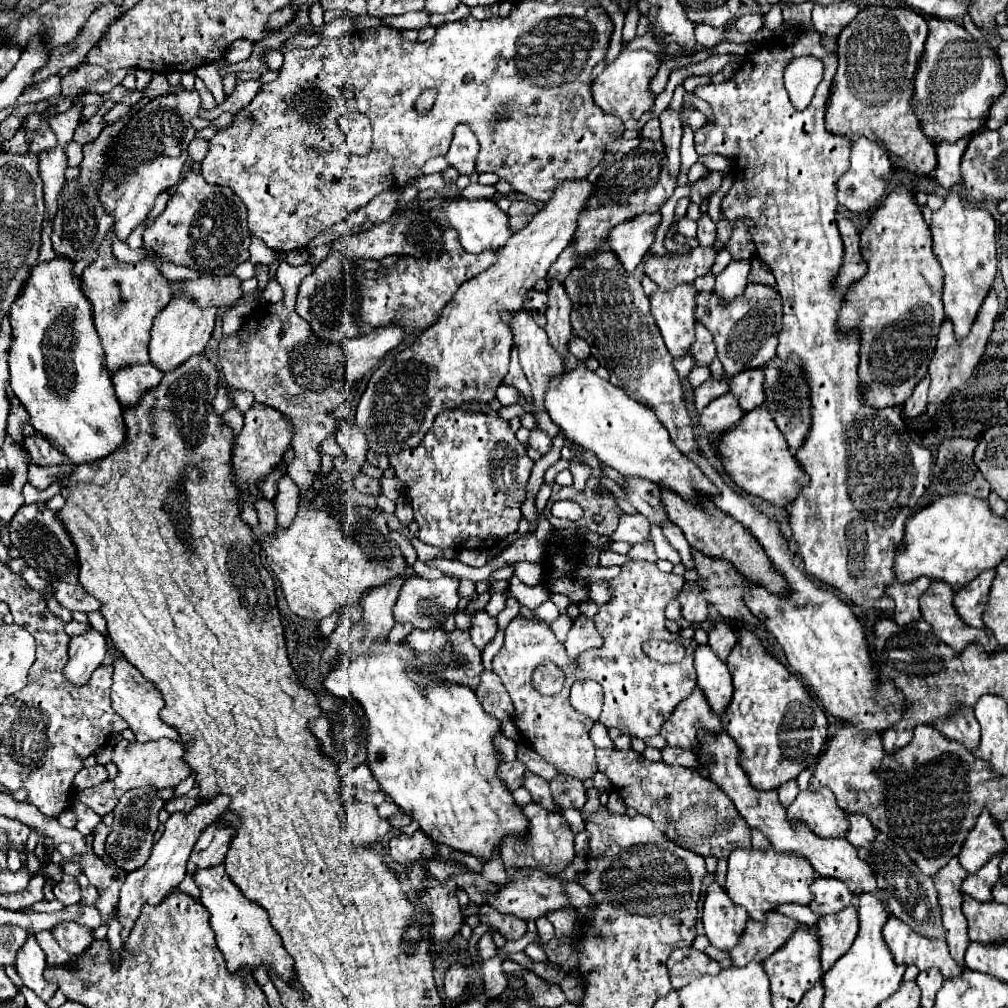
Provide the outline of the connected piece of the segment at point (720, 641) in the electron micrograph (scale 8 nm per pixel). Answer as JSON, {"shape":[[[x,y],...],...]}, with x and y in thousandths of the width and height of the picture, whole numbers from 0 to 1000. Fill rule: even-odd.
{"shape":[[[706,615],[706,625],[702,627],[702,639],[708,643],[712,653],[720,655],[724,645],[728,643],[730,635],[732,635],[732,629],[726,625],[724,619],[720,619],[716,615]]]}

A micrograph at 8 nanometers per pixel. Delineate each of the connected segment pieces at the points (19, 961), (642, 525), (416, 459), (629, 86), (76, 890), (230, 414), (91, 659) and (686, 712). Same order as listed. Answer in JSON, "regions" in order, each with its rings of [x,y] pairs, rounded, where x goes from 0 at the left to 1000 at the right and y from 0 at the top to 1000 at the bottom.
{"regions":[[[[28,925],[28,933],[26,937],[18,942],[16,946],[16,956],[14,956],[16,964],[20,966],[22,974],[34,982],[38,986],[38,990],[42,990],[44,994],[48,994],[54,984],[56,984],[56,976],[48,974],[44,970],[44,960],[46,960],[46,946],[40,942],[38,935],[36,935],[36,927]]],[[[619,508],[611,528],[605,530],[603,534],[631,540],[631,538],[639,538],[643,534],[643,526],[645,526],[645,518],[643,518],[641,512],[637,512],[637,510],[621,510]]],[[[454,405],[435,411],[419,438],[411,446],[399,446],[399,450],[387,452],[387,462],[403,480],[405,496],[411,500],[411,516],[417,524],[415,534],[421,540],[435,544],[486,544],[514,526],[518,514],[516,500],[522,494],[520,484],[530,458],[522,448],[522,440],[514,438],[502,417],[484,411],[466,411]]],[[[617,50],[615,56],[603,63],[593,79],[587,81],[589,101],[599,109],[615,115],[619,121],[629,117],[633,119],[643,107],[649,105],[649,97],[643,89],[647,75],[655,67],[655,58],[643,50]]],[[[63,867],[63,871],[54,879],[54,889],[56,889],[56,893],[60,893],[63,899],[77,897],[77,895],[79,895],[79,877],[77,877],[75,869]]],[[[228,405],[226,409],[222,409],[222,411],[220,411],[220,419],[224,419],[226,423],[230,423],[230,427],[232,427],[232,433],[236,433],[236,431],[240,429],[242,416],[241,412],[238,411],[234,405]]],[[[91,621],[85,627],[71,631],[67,643],[69,657],[65,659],[63,665],[65,673],[75,681],[85,679],[89,675],[89,669],[101,659],[105,647],[107,647],[107,633]]],[[[690,681],[685,688],[685,692],[679,692],[665,712],[657,718],[655,728],[661,732],[665,740],[671,742],[688,742],[690,740],[690,724],[700,722],[704,726],[714,726],[716,716],[714,708],[708,708],[704,704],[700,690],[696,688],[696,683]]]]}

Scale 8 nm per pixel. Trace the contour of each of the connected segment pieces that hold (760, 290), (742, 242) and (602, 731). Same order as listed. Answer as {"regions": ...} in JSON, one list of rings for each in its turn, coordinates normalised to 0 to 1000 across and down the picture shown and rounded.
{"regions":[[[[742,282],[738,292],[726,302],[714,306],[712,315],[708,315],[708,292],[694,290],[690,294],[690,317],[694,317],[706,329],[718,369],[728,373],[742,365],[754,365],[770,353],[770,341],[776,323],[776,296],[766,284]]],[[[734,216],[726,222],[726,234],[718,244],[718,248],[722,248],[728,258],[742,258],[750,252],[750,244],[744,228],[746,228],[746,220],[740,216]]],[[[591,716],[585,724],[585,734],[589,736],[591,742],[609,742],[605,730],[603,730],[603,722],[595,720],[595,716]]]]}

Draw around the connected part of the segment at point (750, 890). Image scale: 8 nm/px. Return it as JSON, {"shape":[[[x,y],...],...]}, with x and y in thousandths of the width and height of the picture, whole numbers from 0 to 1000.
{"shape":[[[766,839],[760,843],[754,841],[730,841],[722,849],[722,869],[720,869],[720,885],[728,897],[740,901],[746,913],[758,913],[758,907],[772,897],[778,895],[792,895],[802,897],[806,887],[802,879],[810,871],[808,861],[800,851],[784,845],[770,845]]]}

